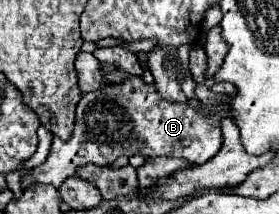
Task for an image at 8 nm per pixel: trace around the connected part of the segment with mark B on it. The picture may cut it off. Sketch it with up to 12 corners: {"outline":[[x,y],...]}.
{"outline":[[141,77],[83,93],[71,141],[21,187],[87,163],[221,149],[219,115],[165,101]]}

